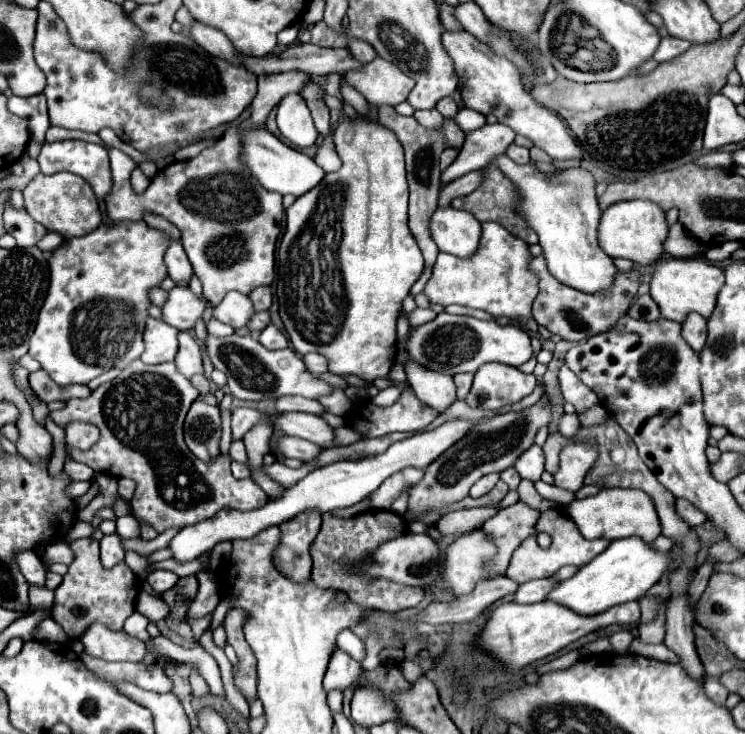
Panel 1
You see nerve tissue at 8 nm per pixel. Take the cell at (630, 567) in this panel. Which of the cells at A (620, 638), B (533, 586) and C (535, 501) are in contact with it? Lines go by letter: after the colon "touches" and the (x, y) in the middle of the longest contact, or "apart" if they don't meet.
A: apart
B: touches (551, 590)
C: apart

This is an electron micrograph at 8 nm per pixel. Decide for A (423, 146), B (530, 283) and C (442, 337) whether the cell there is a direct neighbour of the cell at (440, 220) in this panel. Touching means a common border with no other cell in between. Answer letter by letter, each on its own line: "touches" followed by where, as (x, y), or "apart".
A: touches (430, 233)
B: touches (470, 255)
C: apart

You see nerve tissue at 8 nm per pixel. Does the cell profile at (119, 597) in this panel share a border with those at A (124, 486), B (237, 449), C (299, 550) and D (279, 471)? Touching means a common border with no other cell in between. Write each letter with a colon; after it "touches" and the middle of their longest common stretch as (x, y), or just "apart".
A: apart
B: apart
C: apart
D: apart

